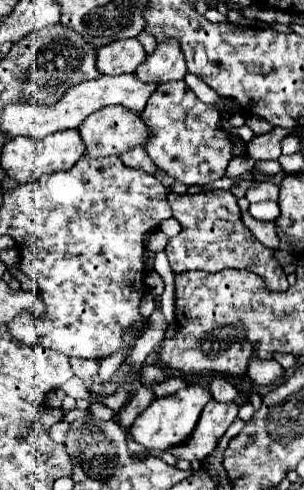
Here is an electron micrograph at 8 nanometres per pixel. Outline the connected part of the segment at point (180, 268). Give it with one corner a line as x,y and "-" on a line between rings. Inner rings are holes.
210,190
198,194
168,194
168,204
172,208
172,216
182,224
182,232
166,246
170,268
176,274
191,270
220,272
226,268
238,268
258,274
266,282
268,290
288,290
286,274
272,256
274,250
262,246
242,224
240,208
232,192

